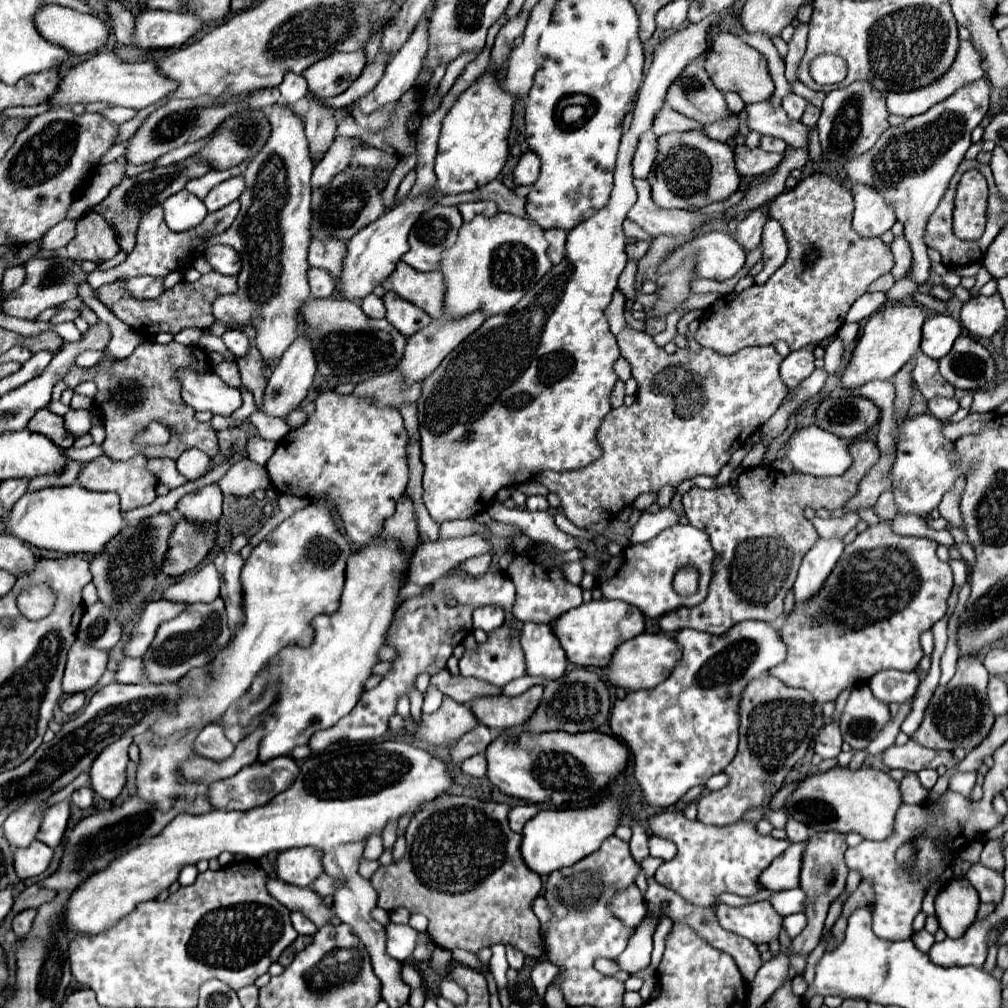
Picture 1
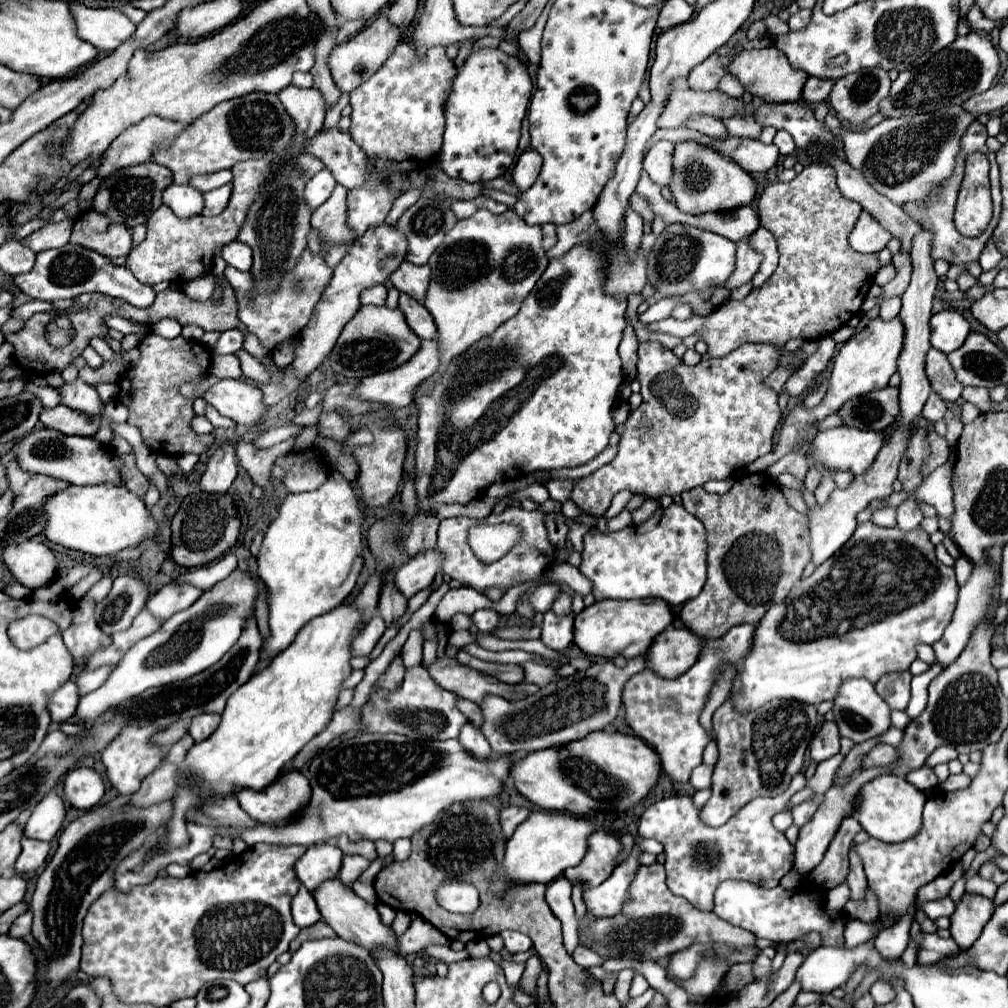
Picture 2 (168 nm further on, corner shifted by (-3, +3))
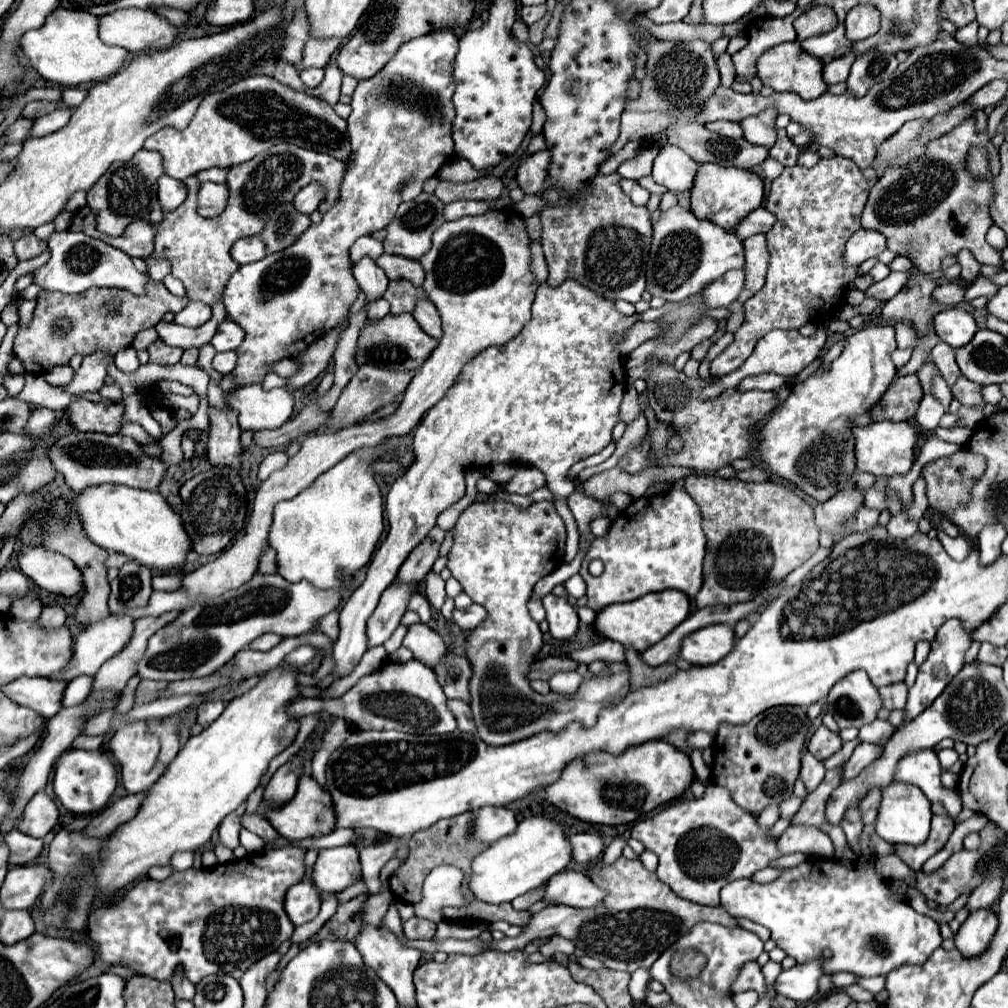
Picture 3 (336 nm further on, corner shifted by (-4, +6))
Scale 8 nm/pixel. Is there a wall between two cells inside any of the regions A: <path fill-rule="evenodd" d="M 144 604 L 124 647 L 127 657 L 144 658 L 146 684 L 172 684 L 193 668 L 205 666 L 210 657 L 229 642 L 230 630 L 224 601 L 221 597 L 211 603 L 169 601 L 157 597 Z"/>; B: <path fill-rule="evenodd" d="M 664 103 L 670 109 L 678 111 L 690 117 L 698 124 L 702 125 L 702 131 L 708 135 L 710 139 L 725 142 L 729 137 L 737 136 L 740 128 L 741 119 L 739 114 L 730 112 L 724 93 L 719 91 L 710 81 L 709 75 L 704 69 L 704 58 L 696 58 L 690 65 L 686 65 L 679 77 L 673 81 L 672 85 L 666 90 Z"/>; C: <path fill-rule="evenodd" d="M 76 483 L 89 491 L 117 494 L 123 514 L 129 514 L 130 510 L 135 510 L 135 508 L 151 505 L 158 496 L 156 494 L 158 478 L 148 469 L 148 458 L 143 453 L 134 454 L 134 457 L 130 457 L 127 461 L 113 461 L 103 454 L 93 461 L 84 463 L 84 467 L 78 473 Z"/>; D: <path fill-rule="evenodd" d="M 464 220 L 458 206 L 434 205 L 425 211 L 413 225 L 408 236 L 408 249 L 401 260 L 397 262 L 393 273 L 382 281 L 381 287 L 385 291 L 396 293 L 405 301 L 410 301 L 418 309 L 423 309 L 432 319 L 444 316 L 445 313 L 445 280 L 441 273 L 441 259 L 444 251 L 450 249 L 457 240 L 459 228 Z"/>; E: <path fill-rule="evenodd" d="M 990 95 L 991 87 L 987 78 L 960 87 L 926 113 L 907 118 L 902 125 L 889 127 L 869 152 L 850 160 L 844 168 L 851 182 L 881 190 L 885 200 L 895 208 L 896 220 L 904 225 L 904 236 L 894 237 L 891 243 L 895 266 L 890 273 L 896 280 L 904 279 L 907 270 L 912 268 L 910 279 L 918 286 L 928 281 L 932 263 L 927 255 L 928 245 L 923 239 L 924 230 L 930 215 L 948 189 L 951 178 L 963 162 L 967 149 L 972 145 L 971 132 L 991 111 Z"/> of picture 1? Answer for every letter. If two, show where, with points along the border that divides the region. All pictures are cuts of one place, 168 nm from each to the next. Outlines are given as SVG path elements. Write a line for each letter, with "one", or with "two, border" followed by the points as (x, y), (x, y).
A: two, border (187, 604), (181, 612), (169, 620), (162, 621), (158, 625), (155, 635), (143, 656)
B: two, border (730, 112), (726, 117), (708, 122), (702, 126)
C: one
D: two, border (401, 260), (416, 270), (439, 271)
E: two, border (904, 235), (909, 243), (912, 267)

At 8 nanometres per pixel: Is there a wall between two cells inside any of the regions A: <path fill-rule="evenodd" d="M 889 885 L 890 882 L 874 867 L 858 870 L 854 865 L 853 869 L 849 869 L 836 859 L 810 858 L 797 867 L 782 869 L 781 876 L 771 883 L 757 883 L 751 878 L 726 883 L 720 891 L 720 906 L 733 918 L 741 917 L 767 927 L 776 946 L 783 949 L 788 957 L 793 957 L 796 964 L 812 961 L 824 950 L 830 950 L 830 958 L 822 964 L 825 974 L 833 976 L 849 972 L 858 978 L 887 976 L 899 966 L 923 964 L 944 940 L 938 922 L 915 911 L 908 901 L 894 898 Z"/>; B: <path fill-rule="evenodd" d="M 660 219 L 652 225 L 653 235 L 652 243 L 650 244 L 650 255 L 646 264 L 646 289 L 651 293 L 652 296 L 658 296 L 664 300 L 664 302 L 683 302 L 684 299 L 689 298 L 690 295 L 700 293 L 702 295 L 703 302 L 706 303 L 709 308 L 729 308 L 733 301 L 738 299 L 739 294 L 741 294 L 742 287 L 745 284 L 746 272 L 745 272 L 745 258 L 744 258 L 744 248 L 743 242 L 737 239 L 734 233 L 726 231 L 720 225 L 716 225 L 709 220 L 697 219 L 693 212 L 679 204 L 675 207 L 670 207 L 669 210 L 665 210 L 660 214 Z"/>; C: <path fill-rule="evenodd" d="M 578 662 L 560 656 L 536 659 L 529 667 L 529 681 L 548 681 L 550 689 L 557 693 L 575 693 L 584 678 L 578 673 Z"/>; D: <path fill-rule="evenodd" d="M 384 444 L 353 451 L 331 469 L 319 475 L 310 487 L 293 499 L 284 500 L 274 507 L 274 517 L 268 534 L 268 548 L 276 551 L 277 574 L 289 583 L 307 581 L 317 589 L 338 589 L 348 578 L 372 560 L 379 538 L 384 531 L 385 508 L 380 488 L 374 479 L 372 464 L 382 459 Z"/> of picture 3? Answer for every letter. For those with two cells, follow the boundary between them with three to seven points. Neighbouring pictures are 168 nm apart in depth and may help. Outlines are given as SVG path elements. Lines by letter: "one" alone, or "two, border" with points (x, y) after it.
A: one
B: two, border (743, 268), (727, 270), (715, 281), (711, 282), (700, 294)
C: two, border (575, 670), (558, 670), (548, 680)
D: one

